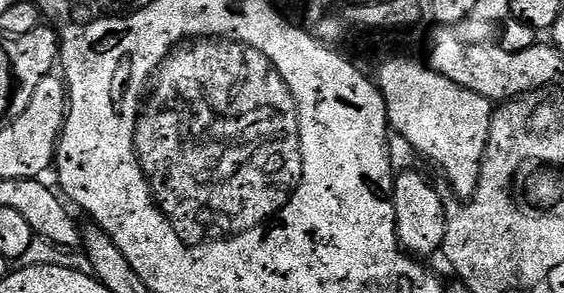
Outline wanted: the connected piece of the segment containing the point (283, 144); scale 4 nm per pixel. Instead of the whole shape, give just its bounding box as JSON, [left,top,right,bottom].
[130,34,306,250]

